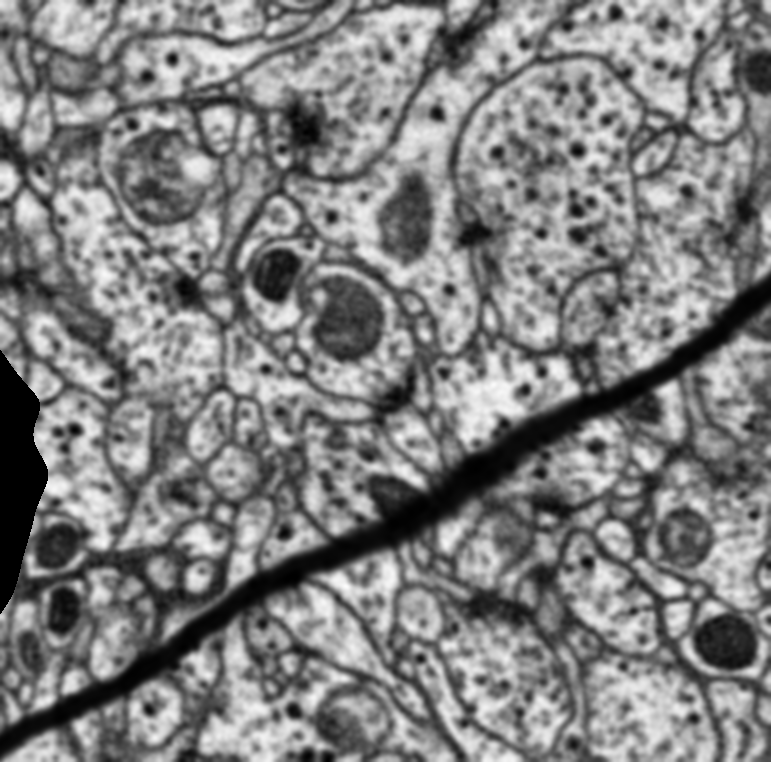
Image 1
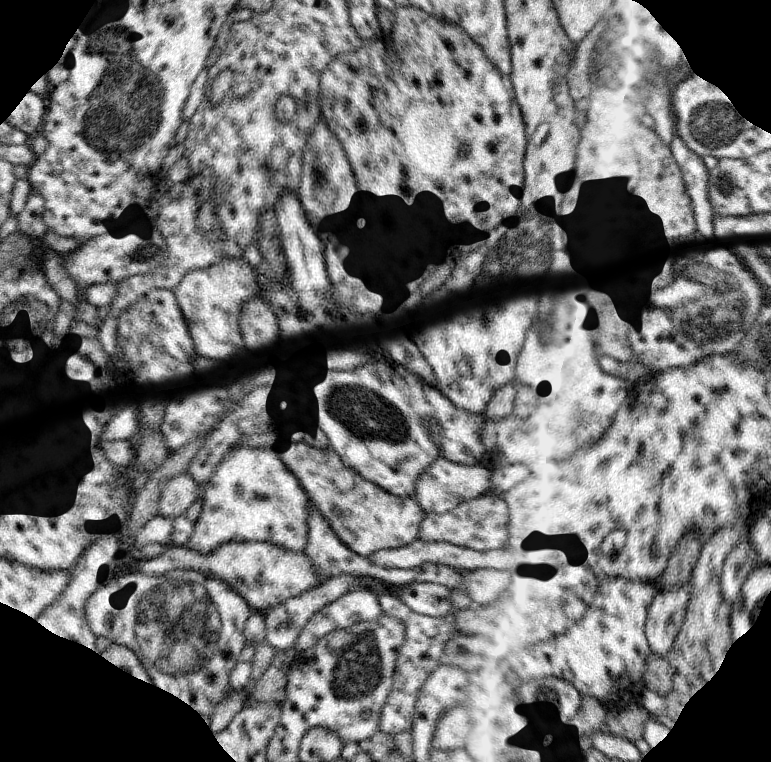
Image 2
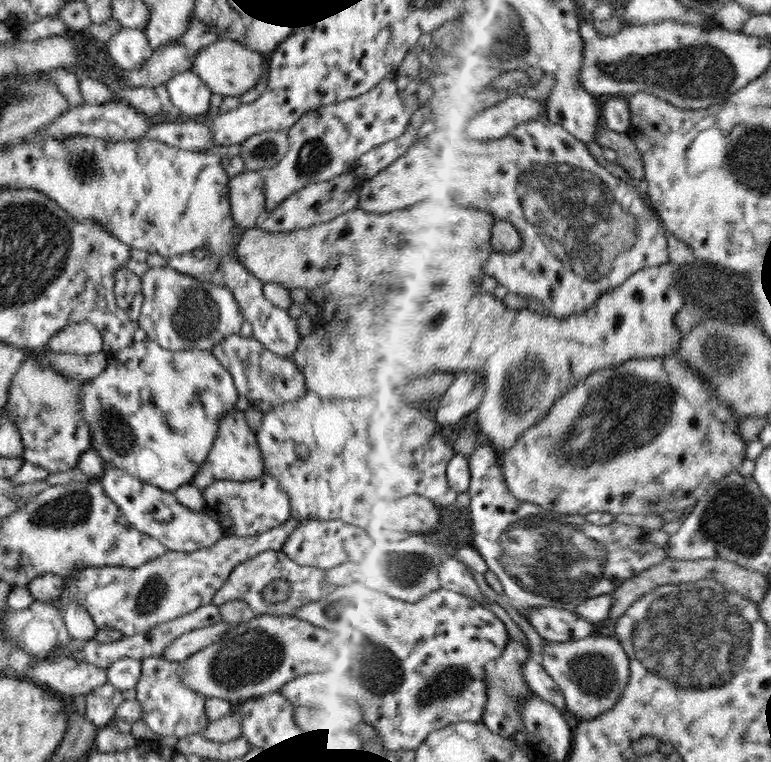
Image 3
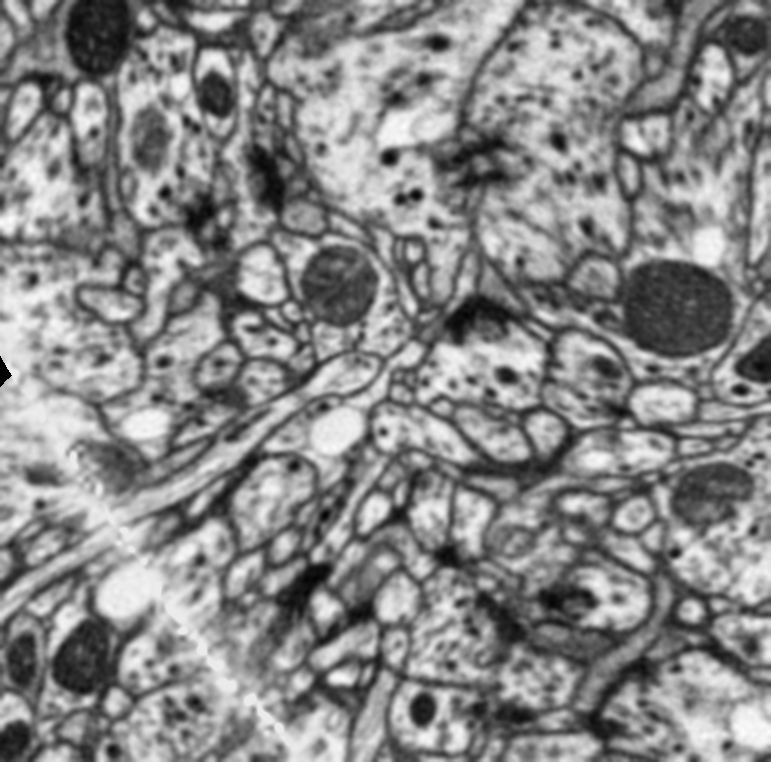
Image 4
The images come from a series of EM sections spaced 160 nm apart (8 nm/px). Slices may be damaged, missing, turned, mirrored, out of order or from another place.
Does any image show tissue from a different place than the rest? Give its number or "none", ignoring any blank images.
none

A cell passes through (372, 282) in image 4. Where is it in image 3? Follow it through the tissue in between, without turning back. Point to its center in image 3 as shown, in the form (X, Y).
(404, 461)

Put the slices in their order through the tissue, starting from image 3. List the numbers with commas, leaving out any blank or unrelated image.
3, 2, 1, 4

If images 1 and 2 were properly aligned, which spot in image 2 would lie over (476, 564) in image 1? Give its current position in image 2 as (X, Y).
(152, 425)

